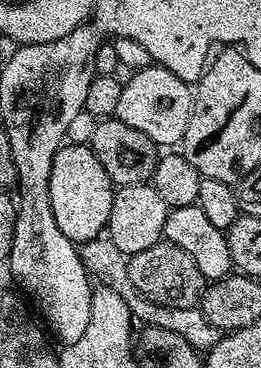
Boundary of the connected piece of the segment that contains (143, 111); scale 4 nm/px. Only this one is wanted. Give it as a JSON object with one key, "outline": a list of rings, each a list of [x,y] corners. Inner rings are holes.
{"outline":[[[155,62],[148,68],[132,72],[129,77],[123,81],[124,89],[122,98],[118,98],[115,119],[126,122],[126,126],[134,126],[134,130],[142,130],[142,134],[157,146],[179,145],[186,134],[186,122],[190,122],[193,89],[185,80],[178,78],[178,74],[170,74],[170,70]]]}

